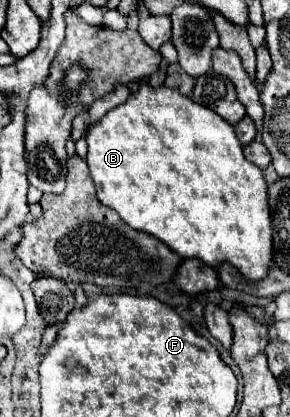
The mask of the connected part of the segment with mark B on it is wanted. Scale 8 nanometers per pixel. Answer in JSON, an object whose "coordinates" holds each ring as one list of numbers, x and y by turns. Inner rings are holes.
{"coordinates":[[141,84,139,92,131,94,125,104,109,110,95,126,87,128,87,146,89,146,89,152,87,152,85,160,89,166,91,178,95,182,99,202,113,208,127,226,131,226,133,230,143,230,143,232,159,238,175,254,183,254,183,258,197,258,203,264,213,266,213,268,219,268,221,264,229,262,251,284,259,282,267,276,267,272,273,264,273,228,271,228,271,214,269,214,269,202,267,202,267,184,265,184,263,172,243,156,243,146,237,140,233,126,227,124,223,118,219,118,219,114,215,114,213,110,209,110,205,106,199,106,197,102,179,94,173,88,165,88,165,86,151,88,149,84]]}

